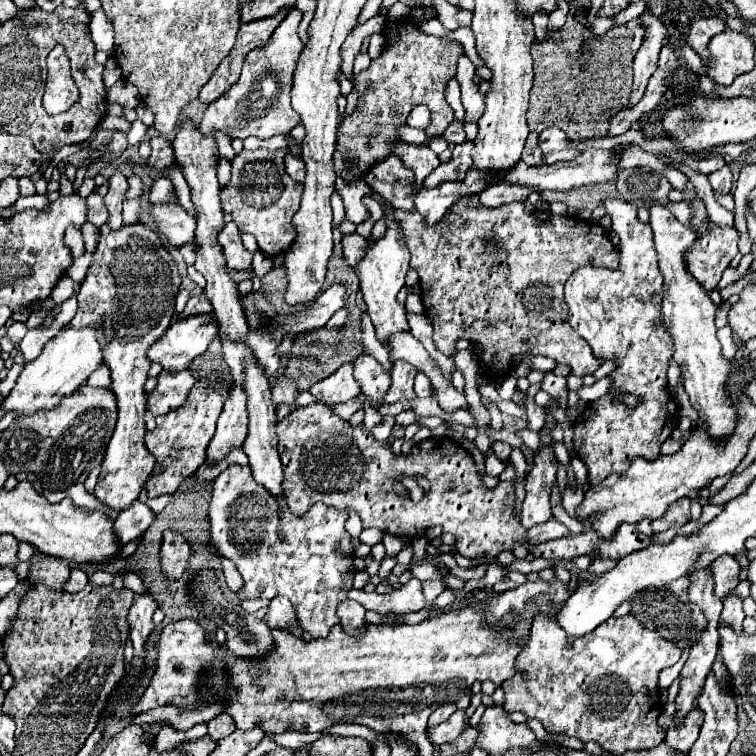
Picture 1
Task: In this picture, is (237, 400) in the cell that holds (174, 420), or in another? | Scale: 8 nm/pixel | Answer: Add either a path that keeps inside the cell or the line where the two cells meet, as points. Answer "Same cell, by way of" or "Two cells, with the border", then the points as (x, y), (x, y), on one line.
Two cells, with the border (206, 462), (206, 450), (210, 440), (214, 437), (218, 418), (222, 413), (222, 406), (225, 404), (226, 398), (229, 397), (229, 390)

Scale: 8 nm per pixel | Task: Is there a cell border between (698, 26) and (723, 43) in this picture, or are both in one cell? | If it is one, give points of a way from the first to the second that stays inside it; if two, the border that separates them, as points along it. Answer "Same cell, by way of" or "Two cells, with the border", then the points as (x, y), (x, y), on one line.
Two cells, with the border (705, 61), (710, 60), (710, 51), (708, 46), (709, 43), (712, 41), (712, 38), (716, 37), (719, 33), (726, 31), (726, 29)

